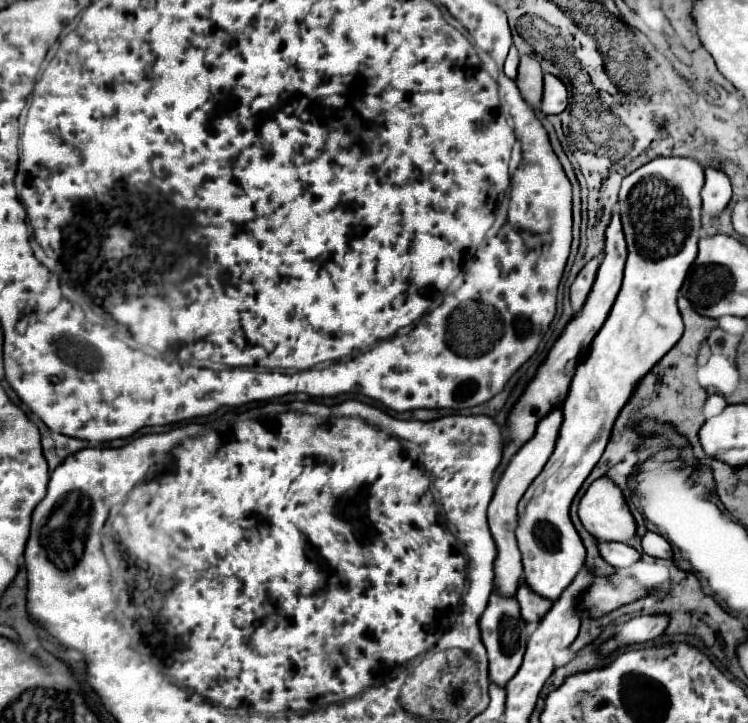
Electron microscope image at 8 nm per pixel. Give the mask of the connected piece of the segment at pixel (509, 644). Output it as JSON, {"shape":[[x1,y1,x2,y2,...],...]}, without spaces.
{"shape":[[492,590,490,602,480,616,480,632,482,632,482,642,488,650,488,660,490,660,490,680,496,682,498,686,506,686,506,682,518,672,522,664,522,656,526,650,526,620,520,616,520,606,516,598,502,596,498,590]]}

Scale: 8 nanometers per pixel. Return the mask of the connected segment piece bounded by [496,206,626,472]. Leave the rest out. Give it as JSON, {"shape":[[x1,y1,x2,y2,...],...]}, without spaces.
{"shape":[[618,206,614,208,612,212,612,220,606,228,606,248,604,248,604,262,600,264,598,268,598,276,596,276,596,282,586,298,586,304,582,306,582,310,578,312,576,318,572,318,566,328,562,330,562,334,558,336,558,340,554,342,554,346,550,348,546,360,538,366,534,378,526,384,522,396,518,398,518,402,512,406,508,418,506,418,506,430,508,430,508,438,510,442,504,442,504,452,502,452,502,462,498,466,496,472,500,472,508,462,510,458,520,450,522,444,526,444,534,432,536,432,536,424,556,406,560,406,566,398,566,392,568,392,568,386,572,382,572,376,574,376,574,370,578,366,578,362,586,356,588,352,588,346,590,342,594,340,594,336,598,334,598,330,602,328,602,324,606,322,608,318,608,312,618,296,618,290,620,290,620,284,622,284,622,272,624,272,624,262,626,262,626,242,624,242,624,232,622,232,622,224,620,224,620,212,618,212]]}

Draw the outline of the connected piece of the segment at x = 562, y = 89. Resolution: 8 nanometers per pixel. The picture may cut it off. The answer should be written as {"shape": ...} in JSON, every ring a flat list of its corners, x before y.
{"shape":[[552,74,544,76,544,96,540,102,540,110,544,114,560,114,568,104,566,86]]}

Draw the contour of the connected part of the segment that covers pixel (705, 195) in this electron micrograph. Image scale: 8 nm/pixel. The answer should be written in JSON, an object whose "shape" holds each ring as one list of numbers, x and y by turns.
{"shape":[[706,166,704,172,706,172,706,184,702,188,702,202,704,202,702,208,708,214,716,216,730,202,730,196,732,196,730,180,726,174,722,174,722,170,714,170,712,166]]}

